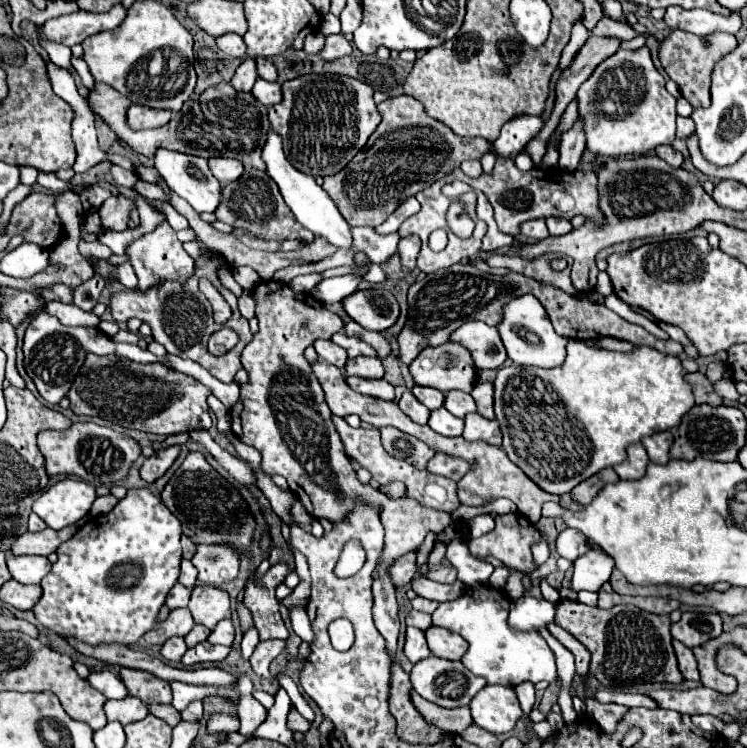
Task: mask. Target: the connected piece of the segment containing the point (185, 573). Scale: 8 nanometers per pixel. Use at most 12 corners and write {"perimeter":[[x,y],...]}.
{"perimeter":[[189,559],[181,561],[179,583],[191,589],[197,583],[197,569]]}

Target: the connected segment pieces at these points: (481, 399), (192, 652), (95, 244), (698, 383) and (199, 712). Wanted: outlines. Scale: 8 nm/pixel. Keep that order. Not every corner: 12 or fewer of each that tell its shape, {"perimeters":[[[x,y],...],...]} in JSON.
{"perimeters":[[[477,383],[471,391],[477,413],[493,415],[493,385]],[[209,641],[187,649],[181,663],[215,663],[229,655],[229,647]],[[79,239],[83,257],[109,259],[113,253],[99,239]],[[685,373],[695,403],[721,405],[723,399],[713,391],[705,375]],[[195,700],[181,712],[181,719],[199,722],[203,718],[202,701]]]}

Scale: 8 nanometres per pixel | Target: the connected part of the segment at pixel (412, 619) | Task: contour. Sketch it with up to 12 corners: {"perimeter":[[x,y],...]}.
{"perimeter":[[409,611],[407,625],[417,629],[431,627],[431,615]]}

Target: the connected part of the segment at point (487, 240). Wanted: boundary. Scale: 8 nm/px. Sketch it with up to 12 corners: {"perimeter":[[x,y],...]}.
{"perimeter":[[487,231],[483,251],[513,245],[515,237],[501,231]]}

